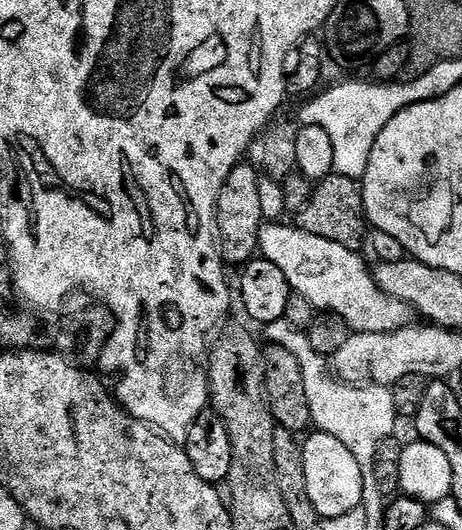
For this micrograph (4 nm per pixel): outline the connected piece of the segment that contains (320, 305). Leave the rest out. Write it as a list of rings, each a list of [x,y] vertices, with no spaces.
[[[268,221],[260,228],[259,254],[266,261],[278,265],[282,269],[283,276],[292,286],[293,292],[300,295],[317,312],[331,313],[342,317],[346,325],[353,332],[362,333],[390,333],[413,322],[414,312],[402,301],[398,301],[389,295],[376,284],[376,276],[373,268],[367,267],[359,258],[357,252],[346,249],[346,245],[338,245],[334,241],[326,241],[326,237],[314,237],[314,233],[306,233],[298,225],[287,227],[284,221]]]

